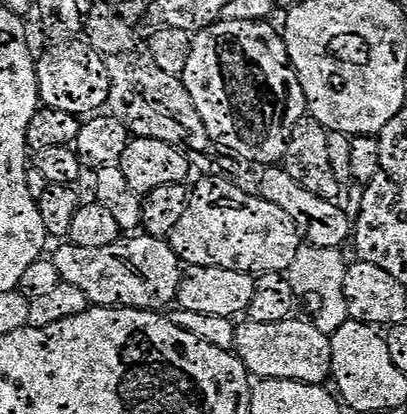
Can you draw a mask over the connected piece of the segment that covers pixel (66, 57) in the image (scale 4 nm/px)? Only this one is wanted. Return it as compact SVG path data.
M86 40L59 42L62 42L59 46L54 46L51 50L40 54L36 62L38 96L41 105L77 116L90 116L101 111L110 100L110 73L106 67L105 58L95 51Z

